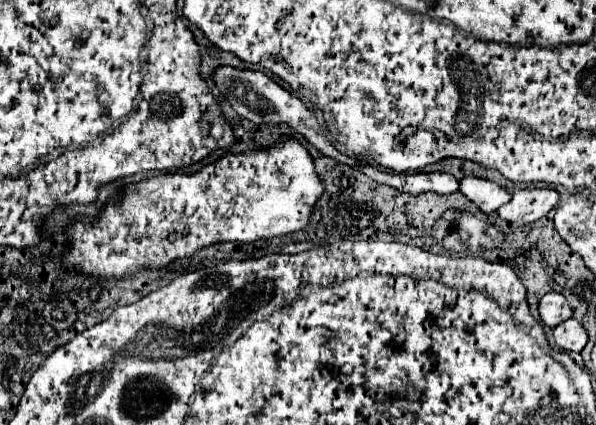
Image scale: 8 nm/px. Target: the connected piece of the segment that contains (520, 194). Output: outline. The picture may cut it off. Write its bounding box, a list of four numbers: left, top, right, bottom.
[497,189,559,223]

